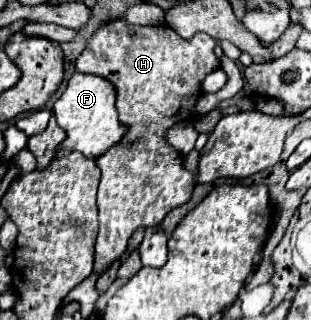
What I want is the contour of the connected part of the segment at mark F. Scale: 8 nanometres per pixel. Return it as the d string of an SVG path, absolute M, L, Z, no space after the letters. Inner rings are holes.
M74 73L72 79L68 81L66 91L54 103L54 115L56 115L58 125L68 133L66 141L58 147L58 151L76 151L78 149L88 159L100 157L106 149L122 141L122 133L126 133L126 127L118 121L114 87L106 83L102 77Z

